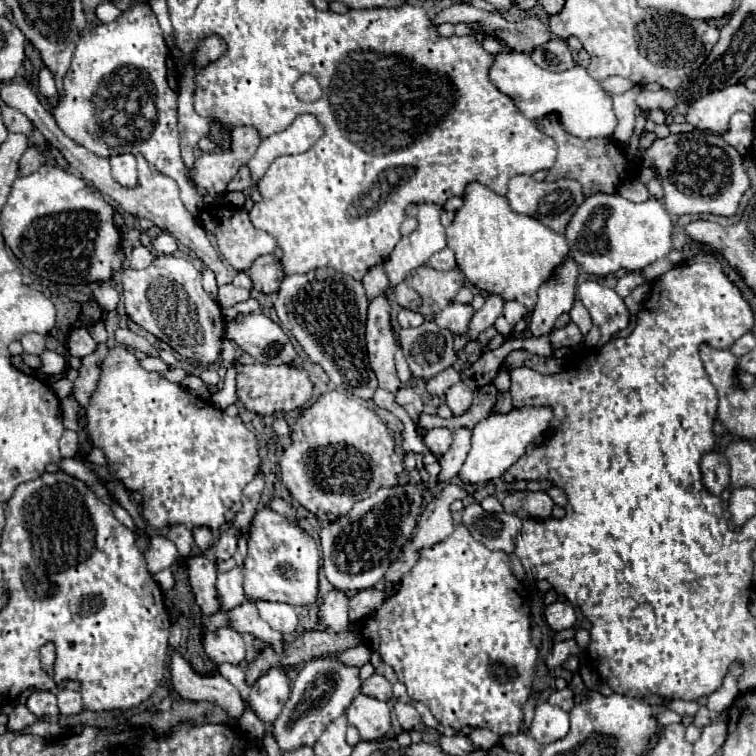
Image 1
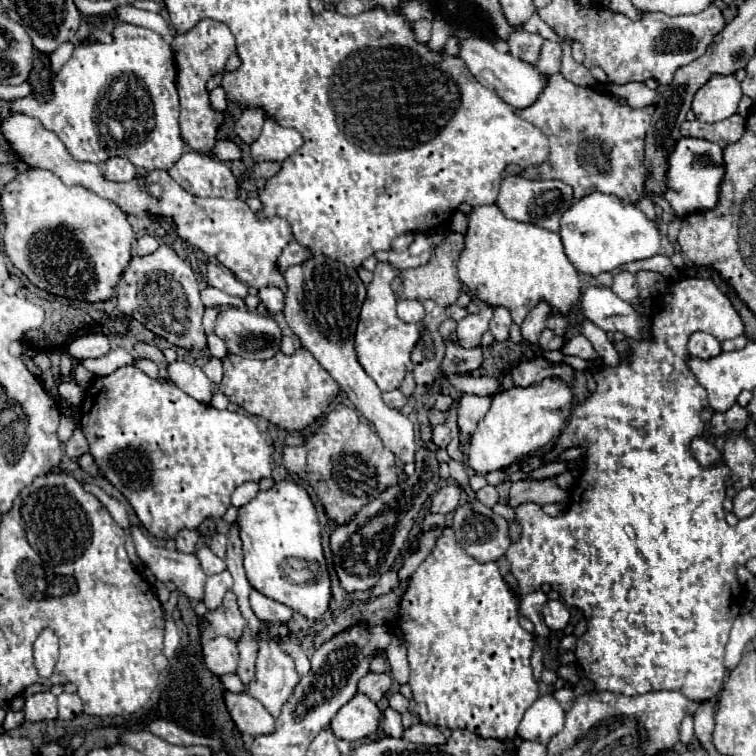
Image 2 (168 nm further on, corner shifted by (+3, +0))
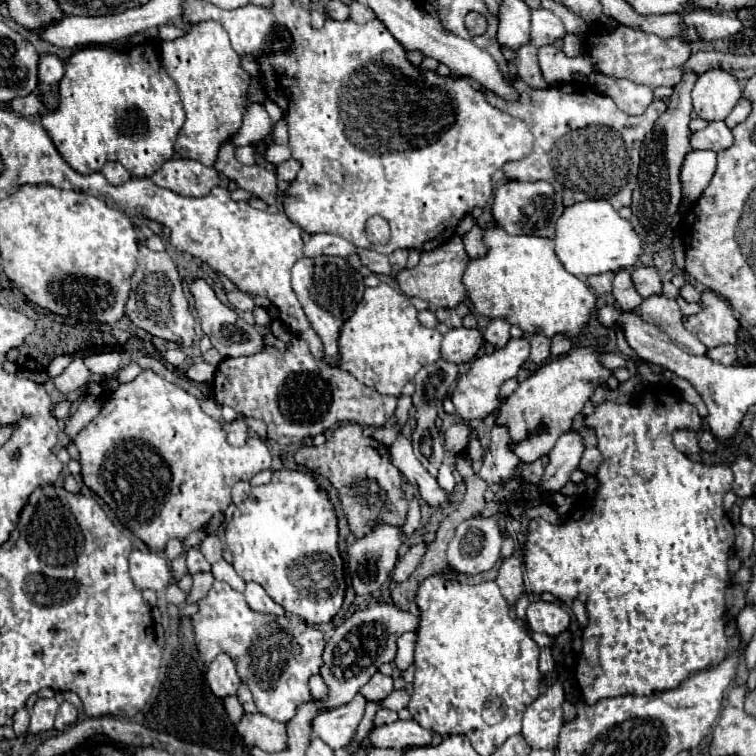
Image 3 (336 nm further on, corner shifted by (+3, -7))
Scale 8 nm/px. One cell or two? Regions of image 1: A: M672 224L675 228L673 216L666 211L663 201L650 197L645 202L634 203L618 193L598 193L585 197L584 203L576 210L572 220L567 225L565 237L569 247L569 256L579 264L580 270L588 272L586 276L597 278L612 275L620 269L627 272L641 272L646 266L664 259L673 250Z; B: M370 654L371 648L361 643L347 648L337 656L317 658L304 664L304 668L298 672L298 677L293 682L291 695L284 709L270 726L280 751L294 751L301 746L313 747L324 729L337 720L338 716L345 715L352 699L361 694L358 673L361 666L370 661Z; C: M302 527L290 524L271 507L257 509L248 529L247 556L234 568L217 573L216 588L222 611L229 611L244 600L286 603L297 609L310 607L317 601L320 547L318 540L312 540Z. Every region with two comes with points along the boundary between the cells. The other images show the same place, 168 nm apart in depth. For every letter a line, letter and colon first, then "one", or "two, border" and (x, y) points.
A: one
B: two, border (336, 656), (336, 660), (339, 663), (358, 669)
C: two, border (242, 561), (242, 588), (247, 599)

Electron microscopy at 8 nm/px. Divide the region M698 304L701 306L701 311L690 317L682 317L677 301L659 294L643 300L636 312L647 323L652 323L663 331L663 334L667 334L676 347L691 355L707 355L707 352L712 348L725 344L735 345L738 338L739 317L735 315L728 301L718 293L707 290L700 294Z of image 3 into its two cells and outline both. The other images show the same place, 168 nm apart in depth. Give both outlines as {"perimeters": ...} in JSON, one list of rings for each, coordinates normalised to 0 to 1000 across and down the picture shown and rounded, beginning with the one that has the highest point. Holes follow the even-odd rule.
{"perimeters":[[[[942,384],[926,389],[927,411],[913,419],[902,419],[909,438],[918,440],[937,462],[959,455],[972,456],[978,426],[968,405],[959,394]]],[[[877,389],[864,390],[864,393],[851,397],[841,413],[856,427],[862,427],[877,438],[877,442],[882,442],[893,458],[907,467],[929,471],[935,470],[935,466],[939,464],[918,440],[906,435],[901,409],[893,396],[884,396]]]]}

